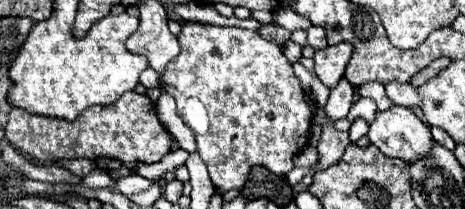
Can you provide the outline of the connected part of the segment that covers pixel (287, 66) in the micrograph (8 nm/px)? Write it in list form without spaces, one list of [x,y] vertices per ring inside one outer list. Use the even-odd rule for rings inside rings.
[[[184,22],[178,42],[182,50],[164,70],[164,92],[176,100],[178,116],[194,132],[198,154],[208,166],[212,184],[220,190],[242,188],[250,168],[256,164],[266,166],[276,176],[286,176],[294,168],[292,158],[296,152],[308,144],[312,108],[282,46],[264,40],[258,30],[200,22]]]

